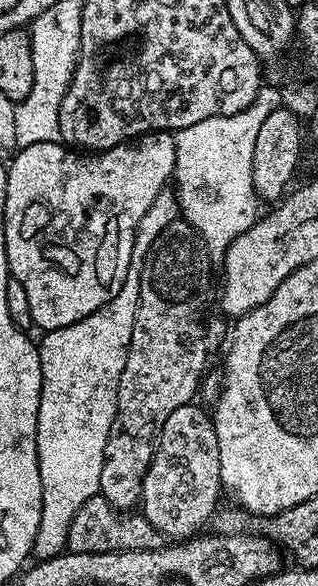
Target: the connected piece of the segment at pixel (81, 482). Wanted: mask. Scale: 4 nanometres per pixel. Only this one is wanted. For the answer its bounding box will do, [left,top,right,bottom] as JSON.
[31,187,180,561]

